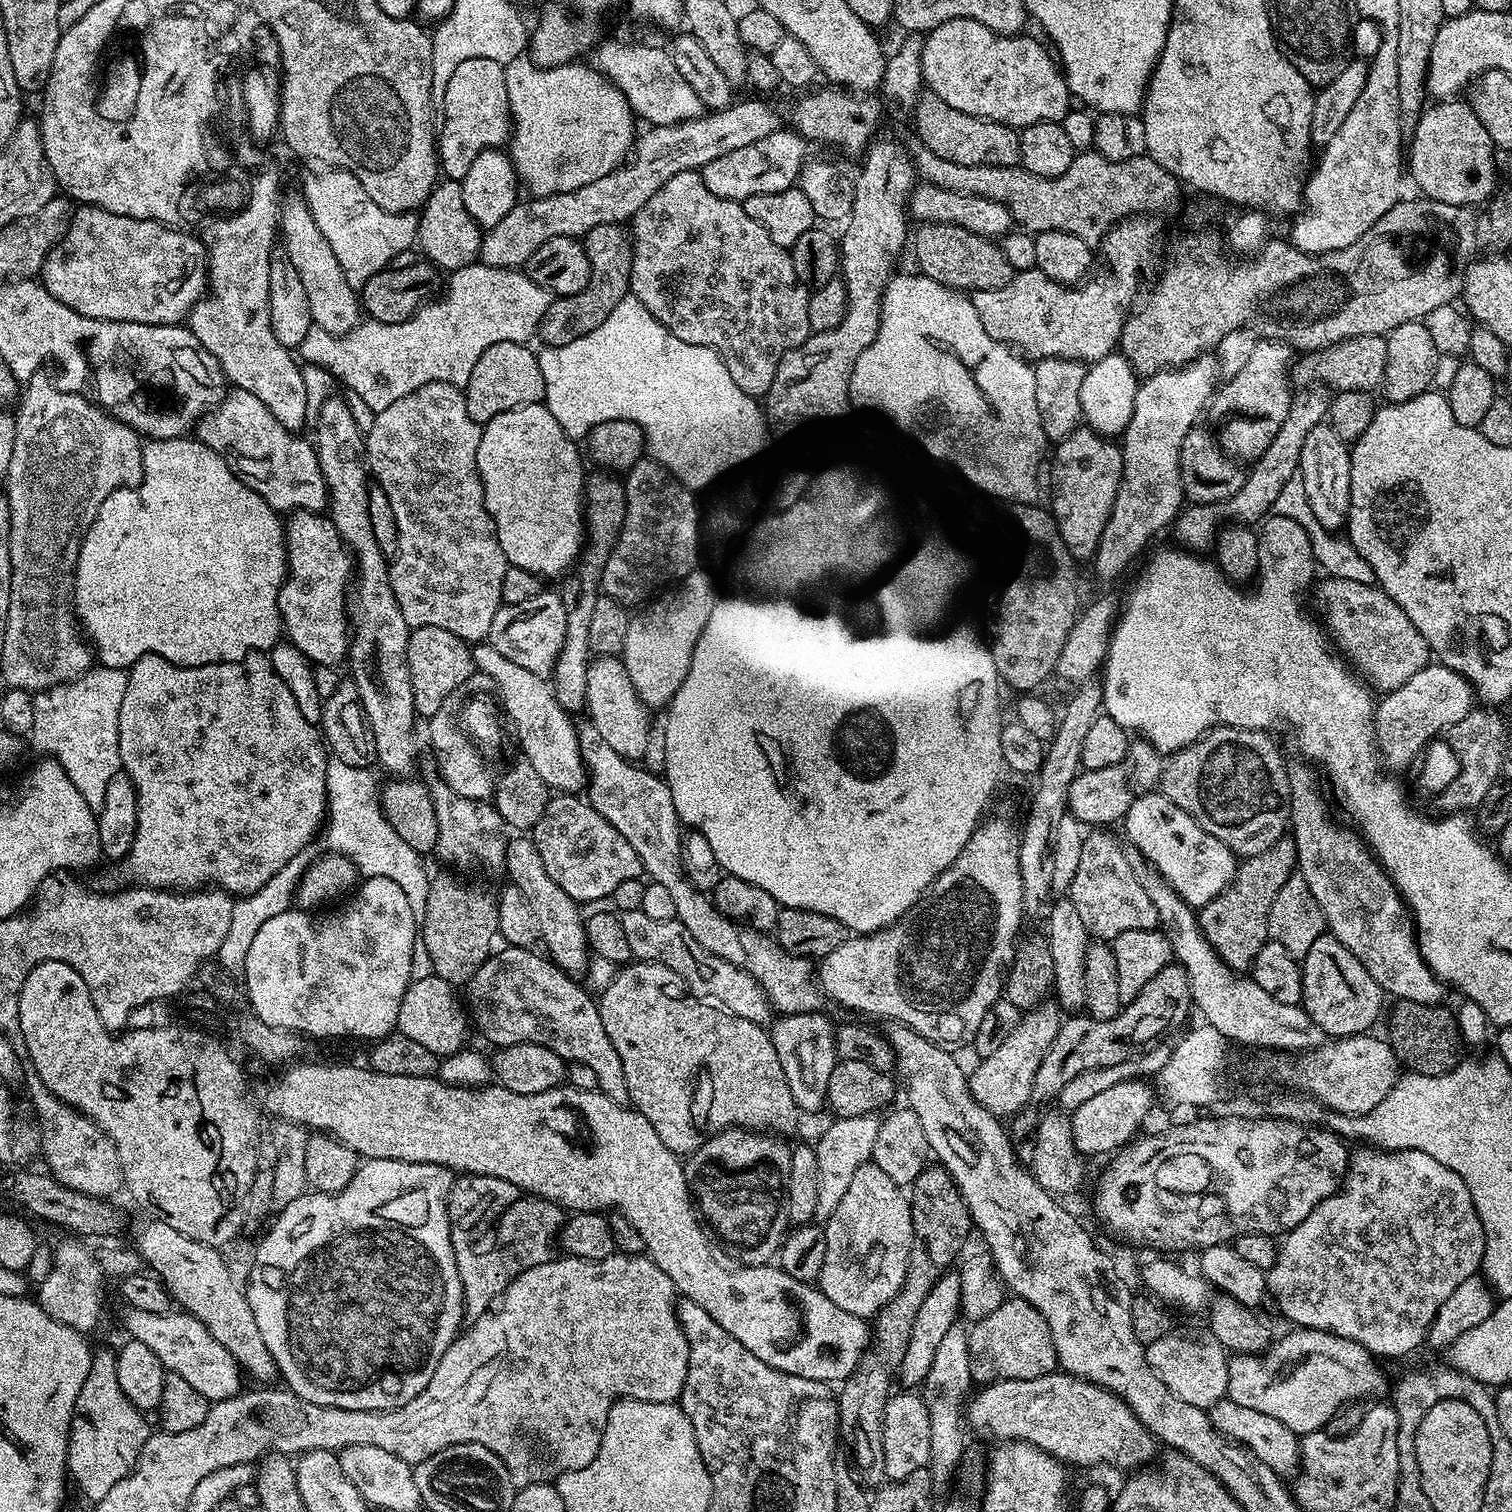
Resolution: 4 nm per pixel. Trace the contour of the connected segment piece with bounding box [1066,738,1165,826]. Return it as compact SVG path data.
M1136 738L1131 741L1126 750L1126 758L1122 762L1118 762L1114 766L1108 766L1097 772L1081 771L1079 776L1074 778L1074 782L1070 782L1068 787L1068 799L1066 808L1073 816L1077 816L1085 826L1112 826L1115 822L1123 821L1124 816L1130 810L1130 806L1134 806L1134 802L1138 798L1142 798L1148 792L1154 792L1160 786L1160 773L1164 770L1165 761L1162 759L1161 753L1157 752L1147 740Z

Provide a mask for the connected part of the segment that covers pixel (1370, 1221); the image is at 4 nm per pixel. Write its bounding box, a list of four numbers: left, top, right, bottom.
[1266,1146,1484,1358]

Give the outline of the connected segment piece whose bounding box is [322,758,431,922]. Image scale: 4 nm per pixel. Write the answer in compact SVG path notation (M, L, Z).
M335 758L329 759L326 766L327 823L323 825L322 836L328 839L328 848L349 859L363 879L382 877L396 882L419 922L426 914L431 875L424 866L423 855L399 838L385 818L377 796L378 784L376 788L372 774L367 768L349 766Z

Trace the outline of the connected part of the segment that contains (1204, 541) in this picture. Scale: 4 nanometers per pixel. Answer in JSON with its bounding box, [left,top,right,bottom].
[1174,386,1332,554]

